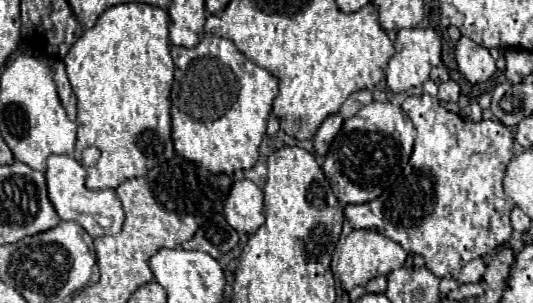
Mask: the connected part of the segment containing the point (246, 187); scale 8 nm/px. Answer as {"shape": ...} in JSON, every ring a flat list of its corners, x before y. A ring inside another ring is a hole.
{"shape":[[234,180,224,202,224,218,236,232,254,234,264,224,264,194,252,180]]}

